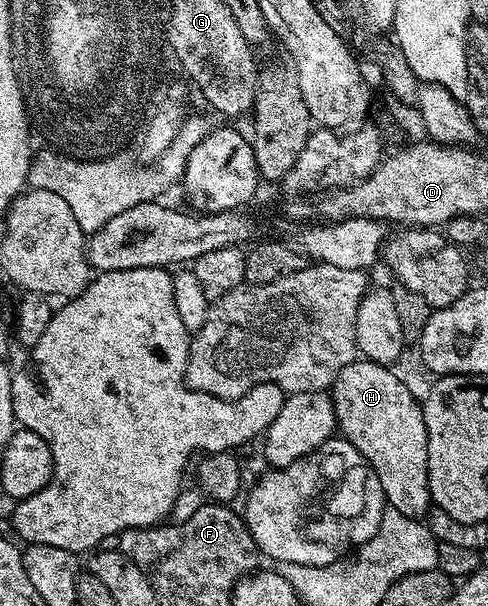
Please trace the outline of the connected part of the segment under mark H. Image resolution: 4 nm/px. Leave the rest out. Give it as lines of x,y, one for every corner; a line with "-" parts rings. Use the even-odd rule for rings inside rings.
367,359
351,361
336,376
330,396
336,412
336,428
343,440
349,441
366,459
368,466
378,475
387,508
402,511
402,515
417,519
427,518
428,509
433,508
428,486
428,436
421,402
404,386
398,374
389,366
379,365

